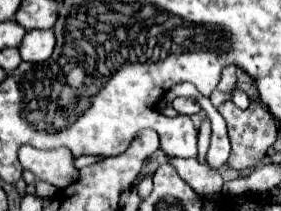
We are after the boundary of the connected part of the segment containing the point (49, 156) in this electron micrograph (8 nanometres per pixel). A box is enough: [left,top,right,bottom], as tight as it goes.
[19,146,79,188]

